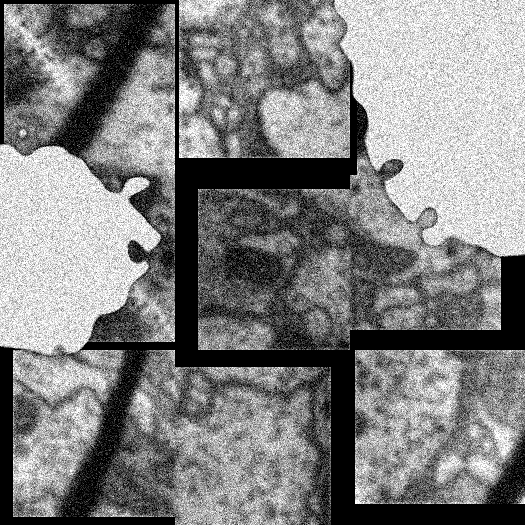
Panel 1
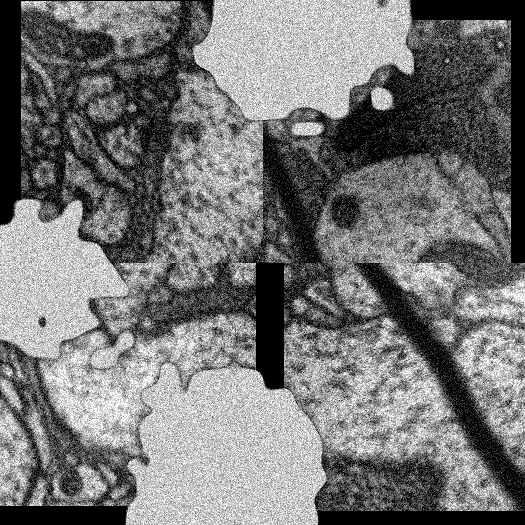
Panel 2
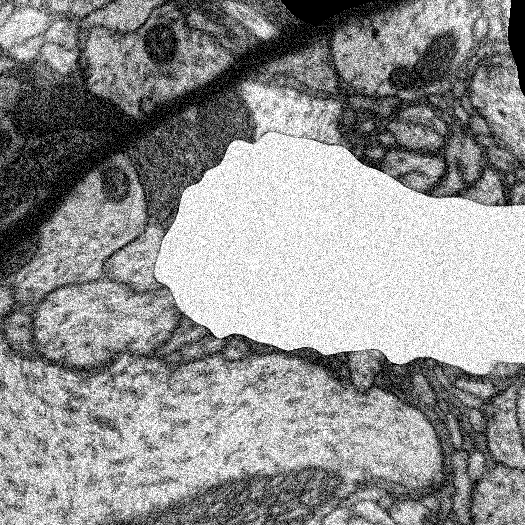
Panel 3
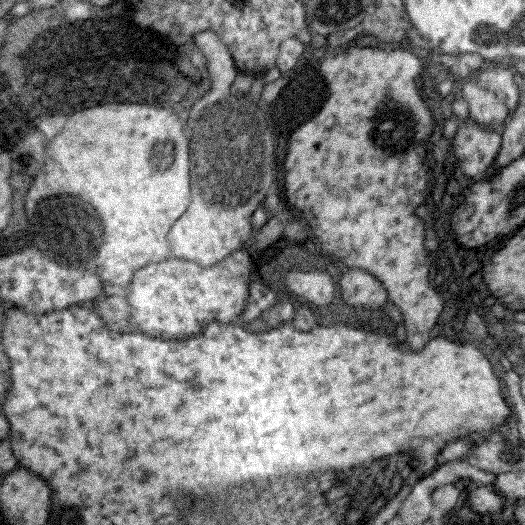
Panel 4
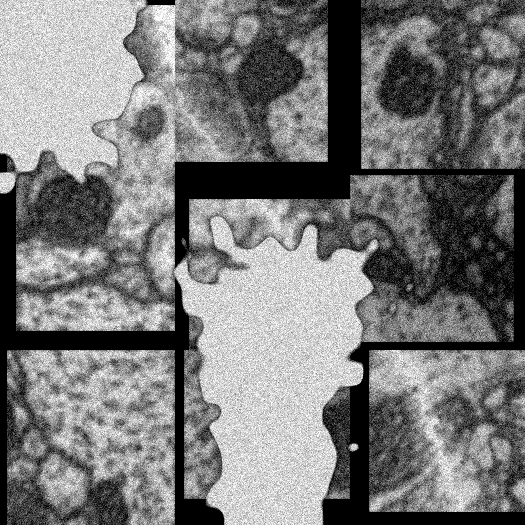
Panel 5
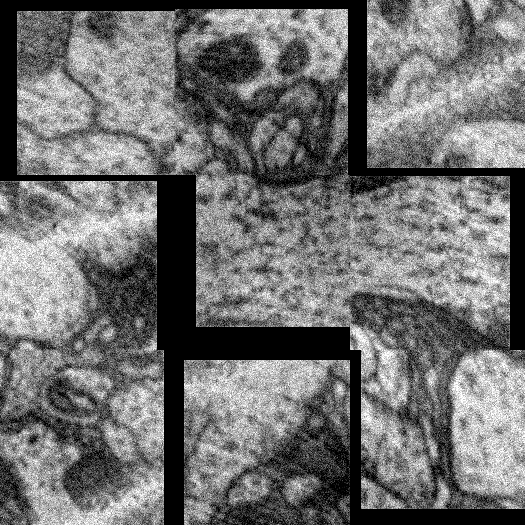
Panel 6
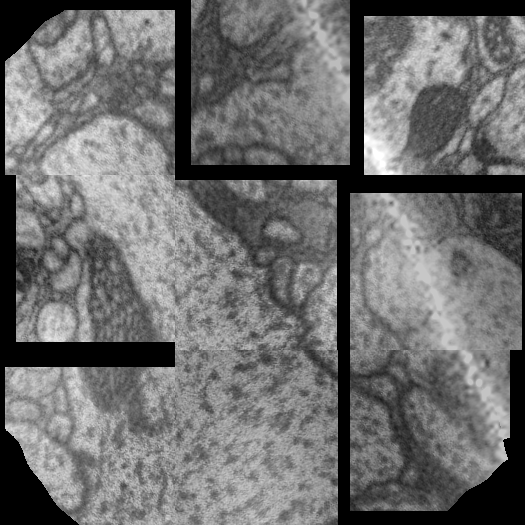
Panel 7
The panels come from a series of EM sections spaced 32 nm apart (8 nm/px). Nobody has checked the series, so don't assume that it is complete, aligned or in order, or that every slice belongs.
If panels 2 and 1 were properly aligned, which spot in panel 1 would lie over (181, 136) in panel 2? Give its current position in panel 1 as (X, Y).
(167, 191)

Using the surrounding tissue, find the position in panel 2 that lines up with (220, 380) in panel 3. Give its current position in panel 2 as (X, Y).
(291, 344)

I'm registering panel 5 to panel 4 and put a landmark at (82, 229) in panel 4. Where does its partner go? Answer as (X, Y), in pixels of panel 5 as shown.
(88, 206)

